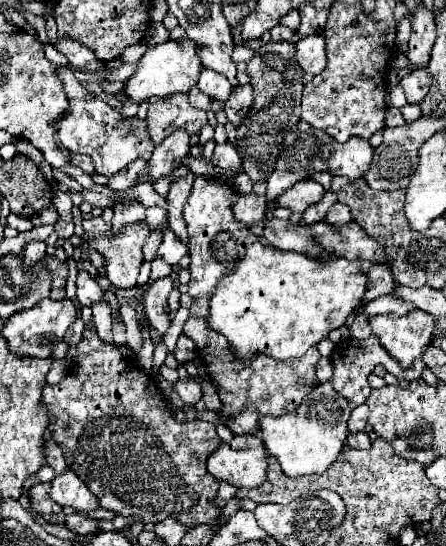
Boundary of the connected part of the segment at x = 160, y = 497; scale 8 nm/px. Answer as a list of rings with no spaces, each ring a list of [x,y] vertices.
[[[90,325],[88,329],[84,329],[84,337],[78,345],[78,357],[74,359],[74,363],[70,365],[68,373],[72,375],[66,375],[58,385],[46,385],[44,391],[42,391],[42,403],[50,409],[52,413],[52,423],[50,423],[50,431],[52,431],[52,439],[58,443],[58,447],[62,449],[64,453],[64,459],[70,467],[70,471],[74,471],[86,485],[88,489],[98,497],[100,501],[100,507],[104,509],[110,509],[110,511],[116,511],[118,515],[134,515],[138,517],[142,523],[160,523],[168,517],[172,517],[174,521],[182,523],[182,525],[200,525],[200,523],[206,523],[206,525],[214,525],[218,519],[220,519],[220,509],[214,505],[214,499],[216,499],[216,491],[218,491],[218,481],[212,479],[212,475],[206,471],[206,459],[218,449],[218,445],[222,443],[220,437],[216,435],[216,427],[212,423],[206,423],[206,421],[186,421],[186,423],[178,423],[176,417],[174,417],[174,411],[170,409],[168,401],[164,399],[164,395],[160,391],[156,391],[156,383],[150,381],[150,375],[146,375],[142,369],[138,369],[136,365],[128,365],[128,361],[124,361],[120,357],[120,351],[116,349],[116,345],[108,345],[104,341],[100,341],[100,337],[96,335],[96,329],[94,325]]]

